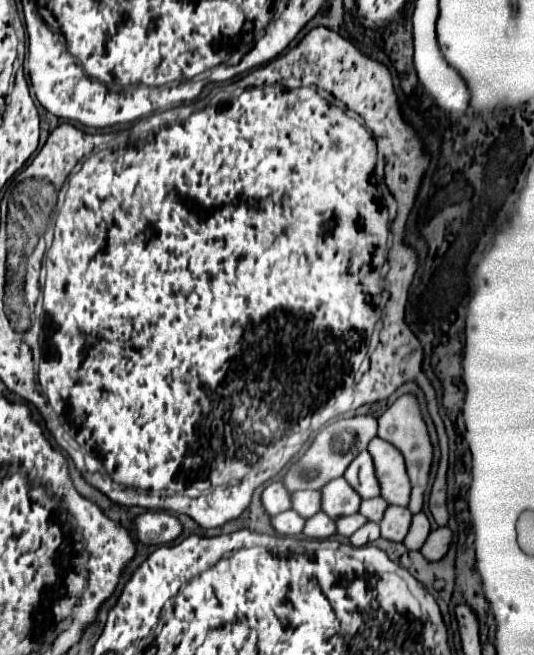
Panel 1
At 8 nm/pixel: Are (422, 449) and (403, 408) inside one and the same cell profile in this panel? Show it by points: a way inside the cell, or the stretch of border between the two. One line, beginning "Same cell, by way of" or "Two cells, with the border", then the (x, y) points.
Same cell, by way of (417, 429)

